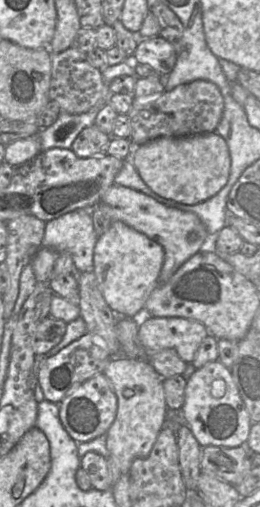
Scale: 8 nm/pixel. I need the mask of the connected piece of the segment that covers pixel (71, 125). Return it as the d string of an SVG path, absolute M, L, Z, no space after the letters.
M100 100L96 106L82 114L69 114L61 110L58 119L46 129L39 131L42 151L52 148L70 149L79 133L92 125L107 100Z

